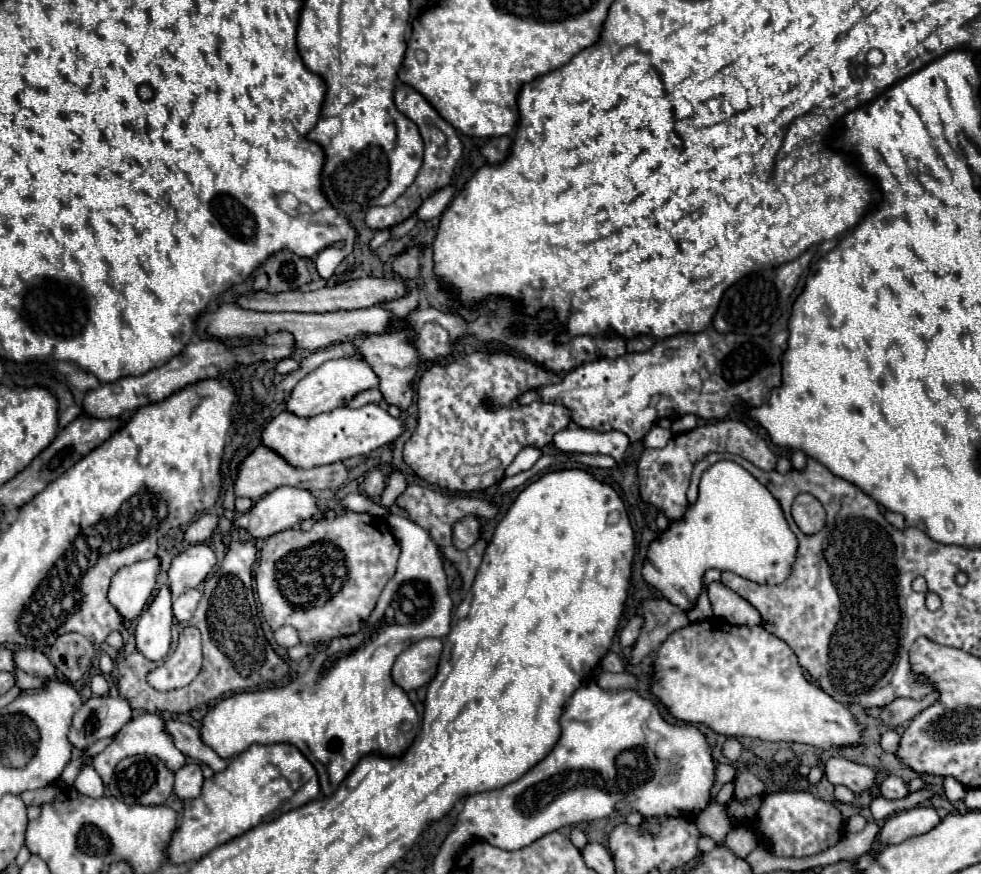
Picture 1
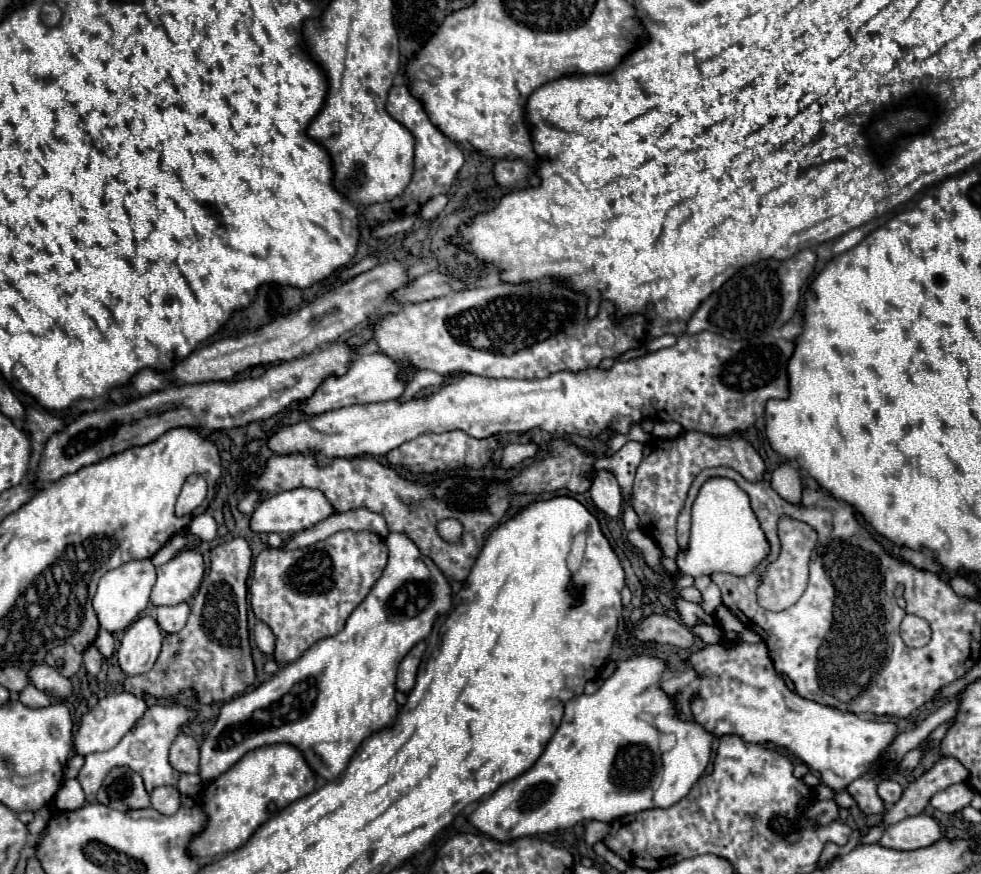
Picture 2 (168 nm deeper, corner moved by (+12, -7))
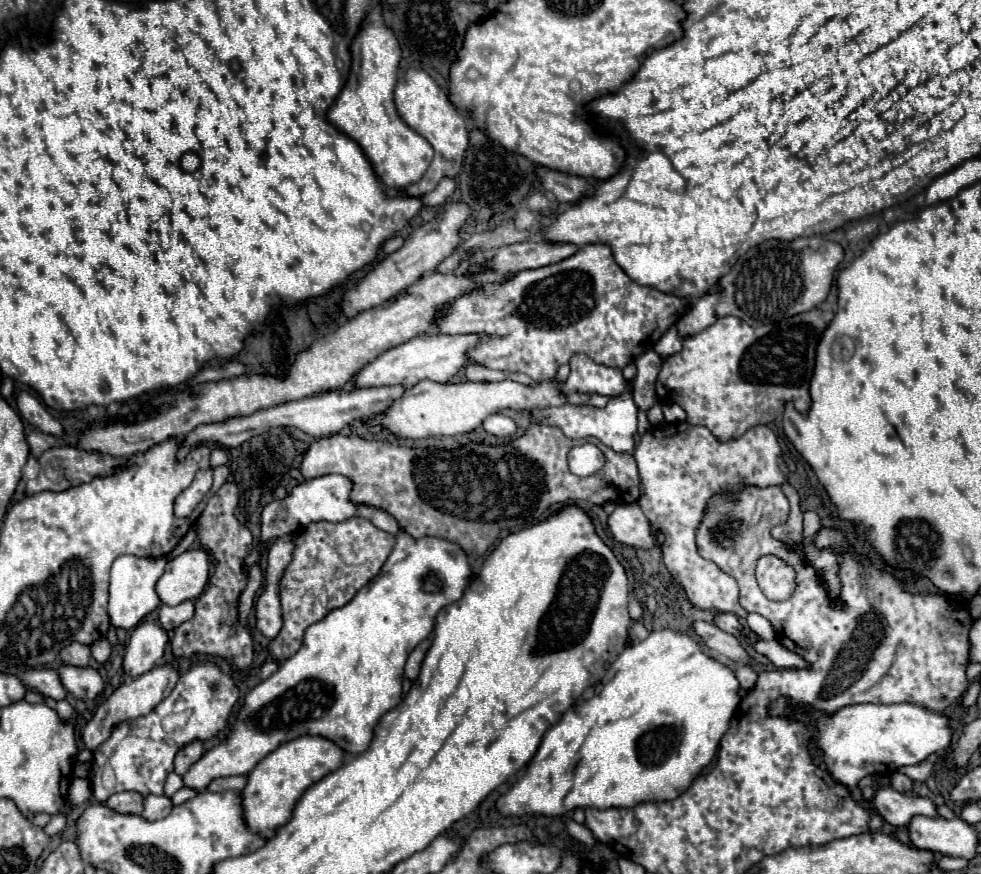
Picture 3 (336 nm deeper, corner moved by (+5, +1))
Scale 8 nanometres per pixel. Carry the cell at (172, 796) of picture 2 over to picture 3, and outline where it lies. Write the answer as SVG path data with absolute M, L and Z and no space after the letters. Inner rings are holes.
M146 796L144 810L140 816L144 816L144 820L160 820L168 816L170 810L172 810L172 802L168 796Z

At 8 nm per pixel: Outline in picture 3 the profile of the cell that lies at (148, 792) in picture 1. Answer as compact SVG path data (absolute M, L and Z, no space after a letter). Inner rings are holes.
M120 792L112 794L108 802L120 802L120 814L140 814L144 798L136 792Z

